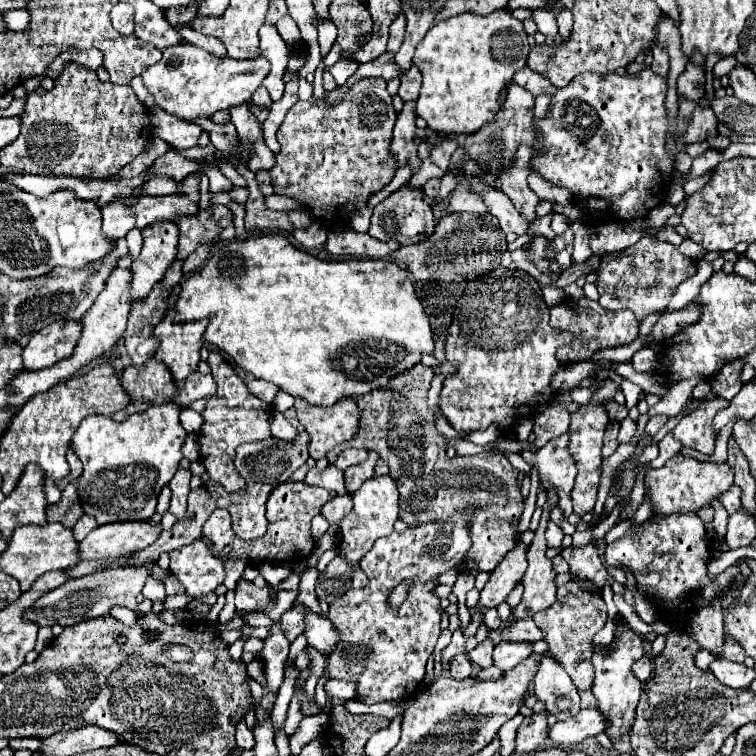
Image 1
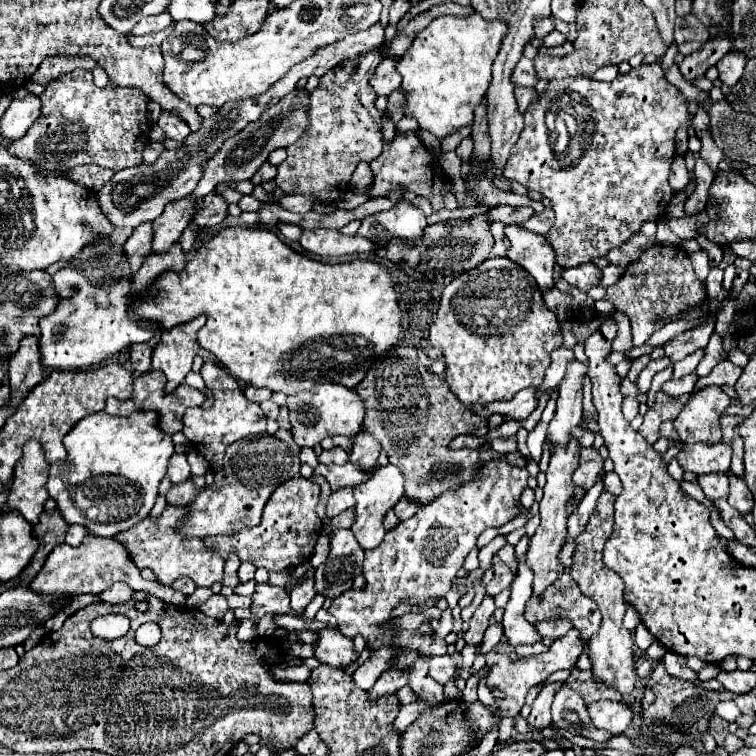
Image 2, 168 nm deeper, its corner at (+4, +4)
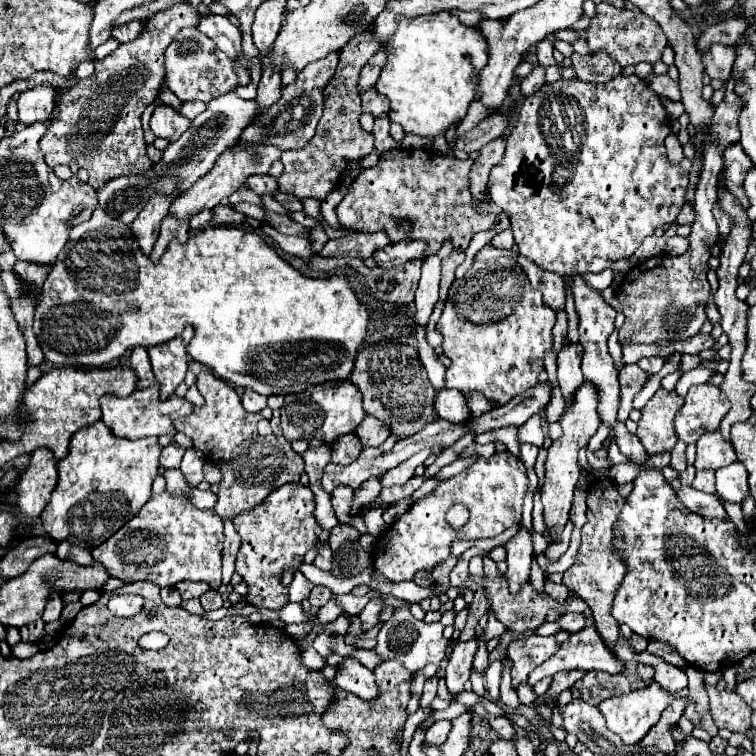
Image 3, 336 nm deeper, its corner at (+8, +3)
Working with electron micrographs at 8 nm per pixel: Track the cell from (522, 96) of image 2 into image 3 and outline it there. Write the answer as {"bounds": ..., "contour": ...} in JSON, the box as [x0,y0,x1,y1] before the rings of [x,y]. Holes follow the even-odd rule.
{"bounds":[521,66,545,98],"contour":[[[539,66],[539,68],[533,70],[533,74],[529,74],[529,76],[521,82],[521,94],[527,98],[527,96],[535,94],[543,84],[545,84],[545,68]]]}

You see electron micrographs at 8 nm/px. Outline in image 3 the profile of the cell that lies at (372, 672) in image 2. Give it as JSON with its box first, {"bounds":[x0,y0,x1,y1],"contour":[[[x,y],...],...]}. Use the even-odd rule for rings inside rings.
{"bounds":[375,608,449,672],"contour":[[[397,608],[393,618],[381,624],[381,630],[377,634],[377,646],[375,652],[379,654],[381,662],[397,658],[401,666],[409,672],[423,670],[427,664],[437,664],[445,658],[445,648],[449,640],[443,638],[443,626],[441,622],[427,624],[425,620],[415,620],[407,608]]]}

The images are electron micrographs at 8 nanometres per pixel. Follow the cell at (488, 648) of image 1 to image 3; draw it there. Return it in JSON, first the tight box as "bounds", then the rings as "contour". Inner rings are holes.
{"bounds":[425,720,451,744],"contour":[[[437,720],[425,734],[425,740],[427,742],[433,742],[433,744],[443,744],[447,740],[447,734],[451,730],[451,720]]]}

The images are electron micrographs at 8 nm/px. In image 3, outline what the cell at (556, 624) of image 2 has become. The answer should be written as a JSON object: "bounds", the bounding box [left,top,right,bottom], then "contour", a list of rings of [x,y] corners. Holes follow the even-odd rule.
{"bounds":[559,614,585,634],"contour":[[[563,614],[559,618],[559,626],[561,626],[561,630],[573,634],[585,626],[585,618],[582,614]]]}

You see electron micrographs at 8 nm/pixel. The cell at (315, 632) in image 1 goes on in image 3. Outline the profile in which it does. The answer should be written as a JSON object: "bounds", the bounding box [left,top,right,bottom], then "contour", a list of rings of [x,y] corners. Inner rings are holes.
{"bounds":[333,658,377,700],"contour":[[[345,658],[341,664],[337,664],[337,674],[333,682],[337,688],[357,694],[365,700],[371,700],[377,696],[373,672],[365,668],[357,658]]]}

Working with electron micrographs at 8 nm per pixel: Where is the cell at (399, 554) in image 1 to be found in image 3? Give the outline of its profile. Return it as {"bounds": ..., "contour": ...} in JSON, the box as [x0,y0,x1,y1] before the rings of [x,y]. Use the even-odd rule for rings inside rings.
{"bounds":[373,452,527,582],"contour":[[[511,452],[493,454],[491,458],[479,456],[473,466],[469,466],[465,472],[441,482],[435,492],[431,492],[425,498],[421,498],[419,502],[415,502],[397,522],[393,522],[387,528],[387,532],[377,540],[377,548],[373,552],[375,570],[381,572],[383,576],[387,576],[391,582],[413,580],[417,572],[431,572],[439,562],[443,562],[445,558],[451,556],[451,542],[455,538],[467,538],[467,540],[493,538],[497,534],[501,534],[503,530],[511,528],[511,526],[519,526],[521,524],[521,508],[523,508],[525,492],[527,492],[527,470],[525,470],[525,466],[521,464],[521,460],[517,456],[513,456]],[[453,504],[467,504],[467,508],[471,512],[471,518],[461,528],[453,528],[445,520],[445,514]]]}

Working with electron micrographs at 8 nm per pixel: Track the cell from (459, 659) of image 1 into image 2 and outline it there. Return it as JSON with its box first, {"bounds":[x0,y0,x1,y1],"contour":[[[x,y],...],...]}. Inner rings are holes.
{"bounds":[429,655,455,685],"contour":[[[443,655],[443,657],[433,657],[429,661],[429,675],[431,679],[435,679],[439,685],[445,685],[455,673],[455,661],[451,655]]]}

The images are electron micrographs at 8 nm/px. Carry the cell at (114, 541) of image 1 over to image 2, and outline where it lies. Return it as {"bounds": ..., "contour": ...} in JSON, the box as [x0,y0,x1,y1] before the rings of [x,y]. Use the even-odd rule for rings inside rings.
{"bounds":[29,535,187,605],"contour":[[[85,535],[83,543],[79,547],[71,547],[67,543],[57,545],[49,553],[41,571],[29,583],[29,589],[39,595],[47,595],[51,601],[57,601],[59,597],[73,597],[73,595],[83,595],[83,593],[97,595],[117,581],[127,583],[133,591],[145,591],[149,595],[163,599],[165,603],[171,603],[171,605],[183,605],[187,599],[185,593],[175,591],[173,587],[159,585],[157,581],[145,581],[141,577],[139,569],[135,567],[135,563],[131,561],[131,557],[127,555],[127,549],[121,543],[117,543],[113,537],[99,539],[95,535]]]}

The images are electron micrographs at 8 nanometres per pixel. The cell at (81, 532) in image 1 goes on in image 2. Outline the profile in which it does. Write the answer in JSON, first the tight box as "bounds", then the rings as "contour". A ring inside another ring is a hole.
{"bounds":[65,525,87,547],"contour":[[[71,525],[69,531],[67,531],[65,543],[71,545],[71,547],[77,547],[77,545],[83,541],[85,535],[87,535],[87,529],[85,529],[85,527],[81,527],[81,525]]]}

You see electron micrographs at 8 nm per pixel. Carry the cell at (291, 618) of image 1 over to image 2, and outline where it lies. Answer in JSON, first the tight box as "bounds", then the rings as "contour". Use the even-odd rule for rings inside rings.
{"bounds":[291,579,315,611],"contour":[[[303,579],[299,585],[295,585],[295,589],[291,591],[291,609],[293,611],[301,611],[305,609],[311,599],[315,597],[315,583],[313,579]]]}

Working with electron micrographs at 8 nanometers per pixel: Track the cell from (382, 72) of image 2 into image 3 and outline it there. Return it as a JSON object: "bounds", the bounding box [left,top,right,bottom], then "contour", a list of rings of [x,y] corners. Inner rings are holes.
{"bounds":[363,88,389,118],"contour":[[[367,88],[363,94],[363,112],[371,112],[375,118],[389,112],[389,100],[385,96],[381,96],[375,88]]]}

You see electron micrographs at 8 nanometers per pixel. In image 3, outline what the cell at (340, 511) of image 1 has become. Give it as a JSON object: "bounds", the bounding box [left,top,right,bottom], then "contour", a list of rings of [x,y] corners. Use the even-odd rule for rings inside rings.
{"bounds":[331,486,355,522],"contour":[[[337,486],[331,492],[331,496],[333,496],[333,510],[335,510],[339,522],[347,522],[349,520],[349,512],[351,512],[351,504],[353,504],[353,498],[355,498],[353,488]]]}

